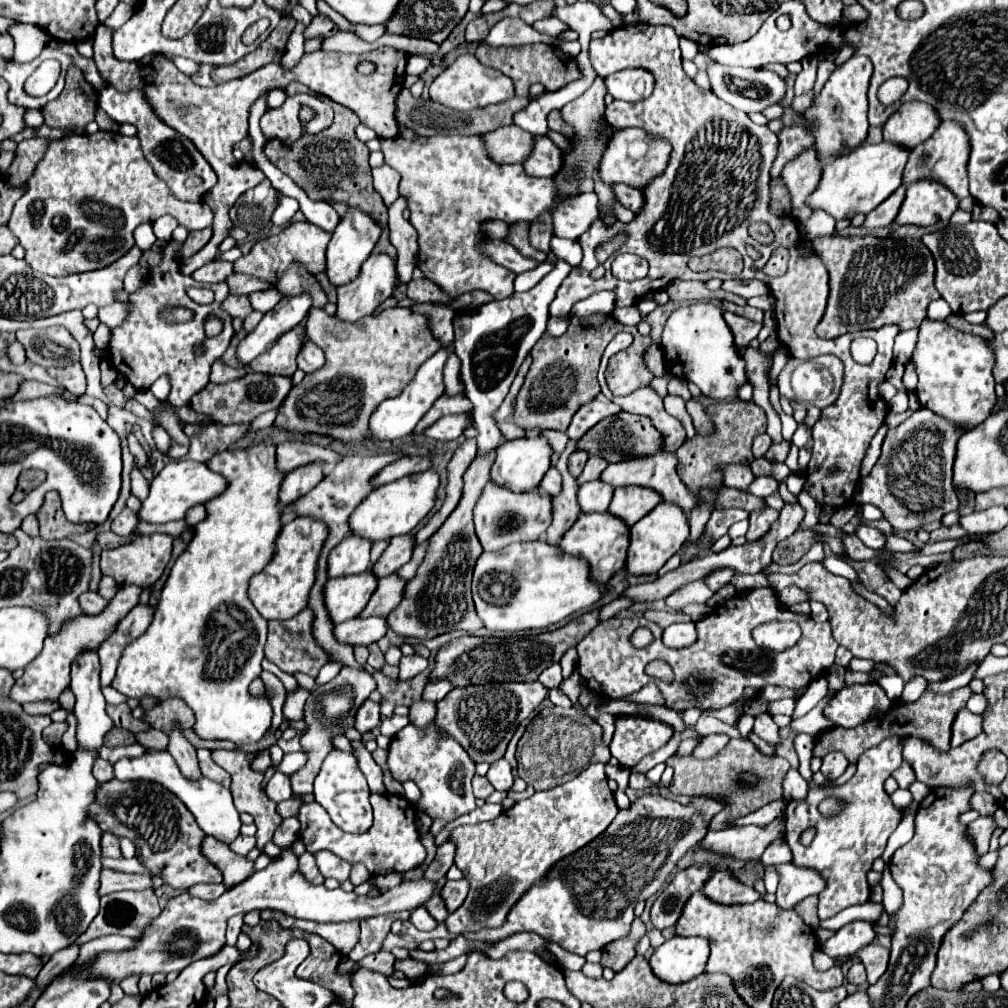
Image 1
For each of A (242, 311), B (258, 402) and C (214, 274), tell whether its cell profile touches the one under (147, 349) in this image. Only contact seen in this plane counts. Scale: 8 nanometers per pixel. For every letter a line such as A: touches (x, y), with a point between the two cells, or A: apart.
A: touches (223, 309)
B: touches (195, 393)
C: touches (214, 283)

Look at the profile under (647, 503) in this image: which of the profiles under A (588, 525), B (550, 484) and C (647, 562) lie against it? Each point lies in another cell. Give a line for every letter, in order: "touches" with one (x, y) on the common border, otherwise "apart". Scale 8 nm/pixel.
A: touches (619, 518)
B: apart
C: touches (645, 515)

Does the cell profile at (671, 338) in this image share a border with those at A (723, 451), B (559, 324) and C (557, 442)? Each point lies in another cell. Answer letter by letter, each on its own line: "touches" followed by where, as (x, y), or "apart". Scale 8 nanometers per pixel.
A: touches (729, 401)
B: apart
C: apart

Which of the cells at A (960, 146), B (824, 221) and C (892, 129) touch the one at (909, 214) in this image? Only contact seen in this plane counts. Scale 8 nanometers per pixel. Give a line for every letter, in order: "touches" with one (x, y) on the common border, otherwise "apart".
A: touches (940, 183)
B: apart
C: apart

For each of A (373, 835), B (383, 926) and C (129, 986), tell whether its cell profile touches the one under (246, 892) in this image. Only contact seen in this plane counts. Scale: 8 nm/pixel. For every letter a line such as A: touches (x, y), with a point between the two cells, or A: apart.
A: touches (300, 825)
B: touches (384, 914)
C: touches (129, 976)

